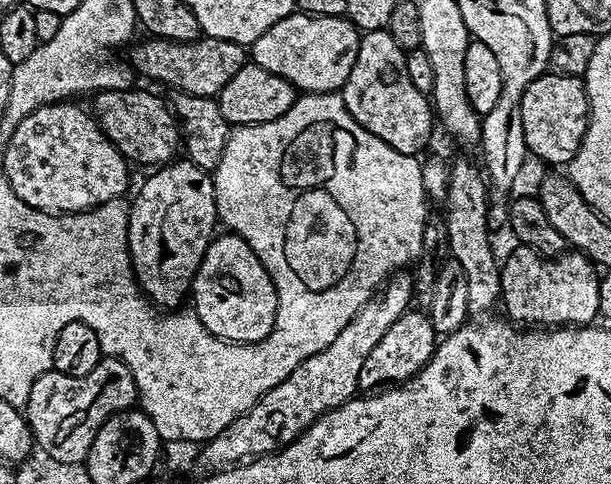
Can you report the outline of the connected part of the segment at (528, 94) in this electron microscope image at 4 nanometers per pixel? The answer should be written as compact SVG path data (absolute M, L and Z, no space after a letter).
M553 70L534 78L534 82L530 82L530 86L526 86L522 94L520 113L522 134L531 155L533 157L536 155L538 159L545 160L548 164L561 164L561 166L571 164L588 129L588 92L584 89L583 79L578 76L564 76Z

